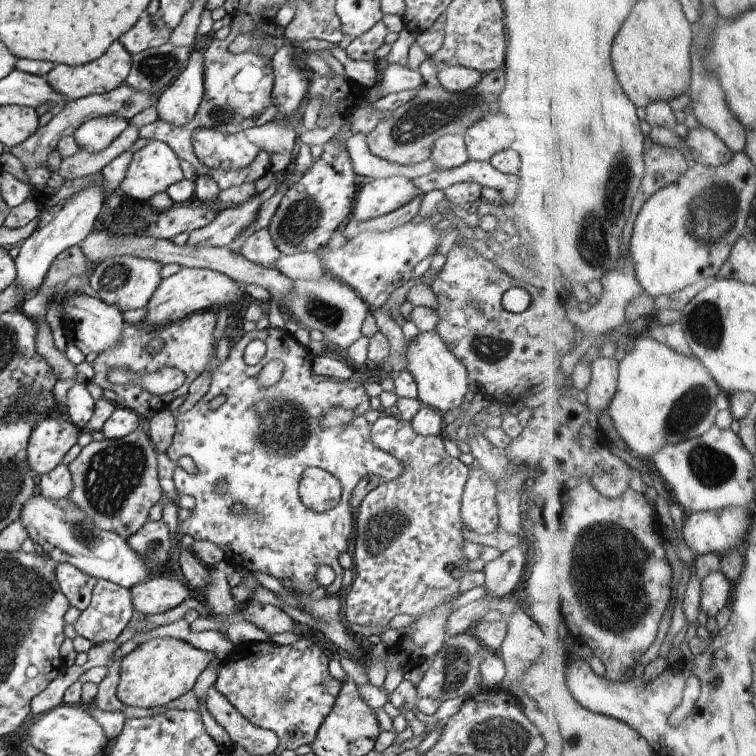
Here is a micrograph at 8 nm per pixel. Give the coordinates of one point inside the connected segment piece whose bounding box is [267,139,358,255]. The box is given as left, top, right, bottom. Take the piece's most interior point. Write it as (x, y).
(312, 209)

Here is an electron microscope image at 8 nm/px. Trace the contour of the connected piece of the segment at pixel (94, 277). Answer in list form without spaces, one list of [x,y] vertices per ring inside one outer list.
[[[113,255],[101,261],[88,273],[88,283],[98,293],[100,299],[108,305],[122,307],[123,311],[144,308],[161,284],[163,265],[160,262],[136,257],[135,255]]]

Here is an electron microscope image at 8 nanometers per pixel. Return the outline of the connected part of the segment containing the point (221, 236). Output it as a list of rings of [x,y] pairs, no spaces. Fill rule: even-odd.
[[[255,193],[247,202],[234,207],[223,207],[216,219],[190,233],[186,245],[192,247],[225,247],[252,225],[263,206],[260,193]]]

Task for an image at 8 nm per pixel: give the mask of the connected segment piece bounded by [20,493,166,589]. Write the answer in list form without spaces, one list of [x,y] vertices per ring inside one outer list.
[[[36,493],[22,508],[20,520],[29,538],[49,556],[50,560],[56,564],[69,563],[98,581],[103,579],[117,586],[132,589],[148,578],[166,572],[166,568],[152,570],[143,557],[129,546],[126,539],[94,526],[91,519],[69,498],[49,500]]]

